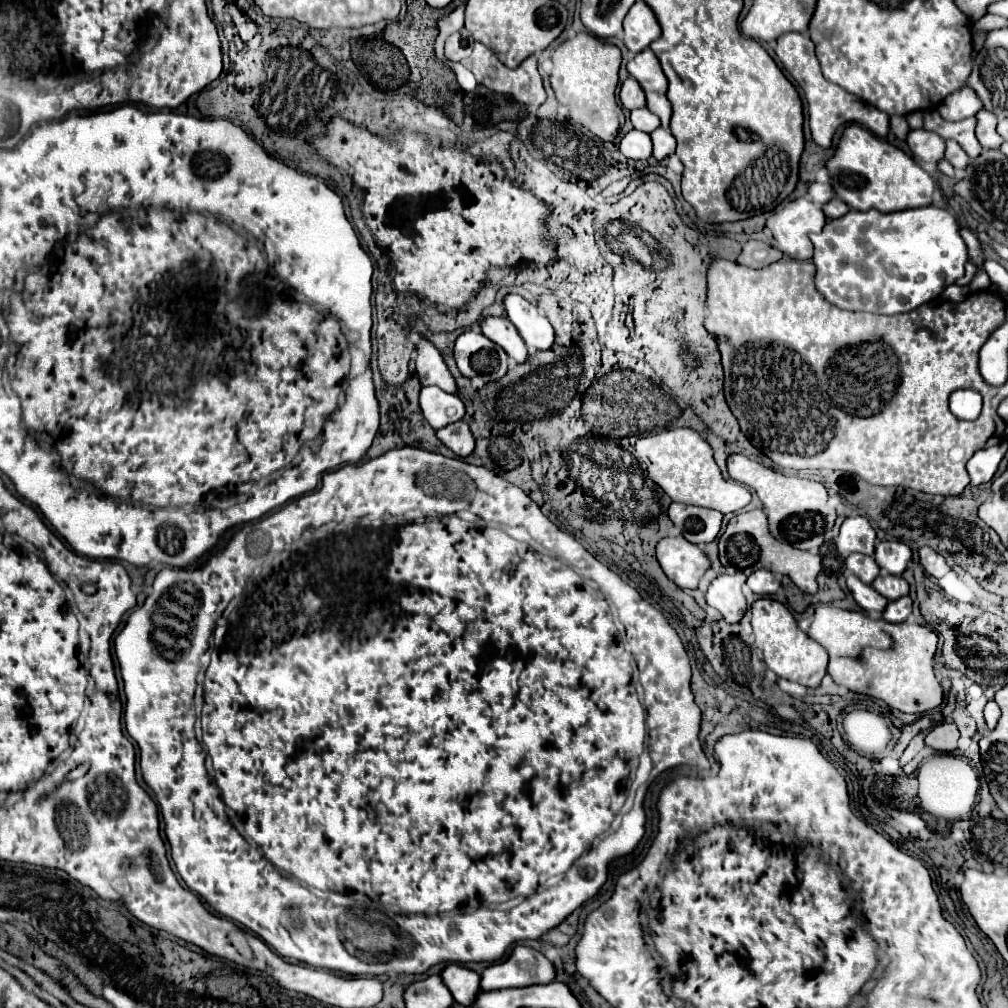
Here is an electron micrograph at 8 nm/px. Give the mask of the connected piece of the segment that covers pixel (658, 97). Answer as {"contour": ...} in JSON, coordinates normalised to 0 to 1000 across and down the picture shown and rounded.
{"contour":[[[641,48],[635,54],[631,54],[627,60],[623,60],[621,67],[623,67],[625,75],[631,77],[633,83],[637,85],[637,89],[641,93],[643,109],[647,109],[657,119],[659,129],[665,129],[667,105],[661,97],[663,79],[659,75],[657,67],[655,67],[655,62],[653,62],[651,54],[645,48]]]}

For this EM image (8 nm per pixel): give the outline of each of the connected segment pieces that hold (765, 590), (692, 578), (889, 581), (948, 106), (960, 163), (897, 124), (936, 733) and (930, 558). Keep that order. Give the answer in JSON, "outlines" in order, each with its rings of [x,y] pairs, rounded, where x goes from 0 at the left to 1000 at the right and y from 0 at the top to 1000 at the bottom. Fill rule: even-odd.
{"outlines":[[[[750,565],[750,567],[746,567],[742,571],[740,579],[744,581],[746,587],[750,587],[754,591],[764,591],[764,589],[768,589],[774,583],[772,573],[764,565]]],[[[679,532],[657,534],[651,540],[651,554],[661,571],[675,583],[692,583],[696,569],[704,563],[700,550]]],[[[875,567],[869,575],[867,575],[867,583],[881,595],[889,595],[889,593],[895,593],[901,589],[903,581],[901,577],[895,573],[895,571],[885,571],[885,569],[879,569]]],[[[954,85],[952,89],[944,91],[942,95],[938,95],[933,105],[931,111],[938,117],[938,119],[954,119],[960,115],[966,115],[970,109],[974,107],[972,97],[968,95],[968,91],[962,85]]],[[[938,139],[938,159],[946,167],[958,167],[962,161],[962,157],[956,153],[956,149],[946,139]]],[[[885,115],[883,117],[883,129],[889,133],[889,137],[897,139],[899,133],[903,131],[903,125],[899,121],[899,115]]],[[[931,718],[921,726],[919,738],[931,746],[946,746],[950,742],[948,738],[950,732],[952,732],[952,726],[948,718]]],[[[915,546],[915,550],[913,550],[913,560],[917,562],[917,565],[923,569],[923,571],[927,571],[927,573],[935,573],[938,567],[942,567],[942,562],[940,562],[940,558],[938,558],[938,554],[937,552],[933,552],[931,548],[927,548],[927,546]]]]}

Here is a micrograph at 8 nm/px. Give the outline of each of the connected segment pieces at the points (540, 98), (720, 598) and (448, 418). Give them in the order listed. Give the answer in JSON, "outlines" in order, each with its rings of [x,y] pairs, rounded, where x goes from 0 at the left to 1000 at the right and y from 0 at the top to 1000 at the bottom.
{"outlines":[[[[472,42],[468,54],[464,58],[460,58],[456,63],[460,63],[472,75],[474,83],[480,83],[484,89],[488,89],[492,93],[508,95],[512,101],[516,101],[520,105],[536,105],[542,99],[542,91],[540,91],[540,85],[538,85],[538,77],[536,77],[534,67],[532,67],[532,56],[522,58],[514,67],[502,67],[484,46]]],[[[731,565],[730,569],[722,571],[710,571],[700,587],[700,597],[714,605],[720,617],[734,617],[740,605],[740,595],[736,589],[736,579],[740,577],[740,571],[736,565]]],[[[421,383],[417,387],[417,405],[431,427],[458,417],[462,409],[458,397],[452,391],[444,391],[435,383]]]]}

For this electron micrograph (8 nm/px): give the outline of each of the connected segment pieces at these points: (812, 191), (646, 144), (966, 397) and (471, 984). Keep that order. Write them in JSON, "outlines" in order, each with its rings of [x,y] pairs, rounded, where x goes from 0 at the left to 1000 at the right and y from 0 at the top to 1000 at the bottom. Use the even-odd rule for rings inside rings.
{"outlines":[[[[806,181],[802,185],[802,194],[806,200],[812,200],[812,202],[817,202],[819,198],[823,198],[827,192],[825,192],[825,187],[823,183],[813,183],[813,181]]],[[[625,129],[615,141],[615,151],[627,159],[641,159],[647,153],[647,139],[641,131]]],[[[963,386],[946,388],[941,394],[942,408],[952,417],[966,418],[971,412],[971,395]]],[[[444,956],[438,962],[438,972],[446,980],[454,996],[466,998],[476,984],[476,966],[456,956]]]]}

